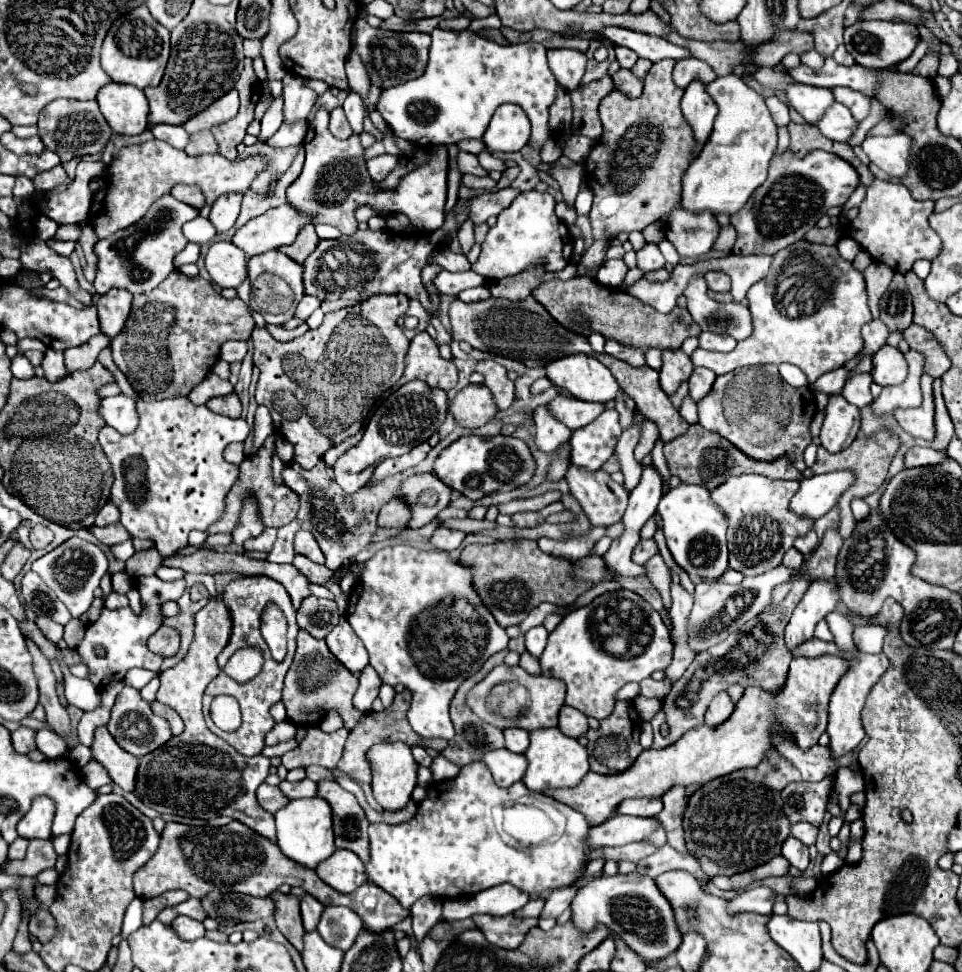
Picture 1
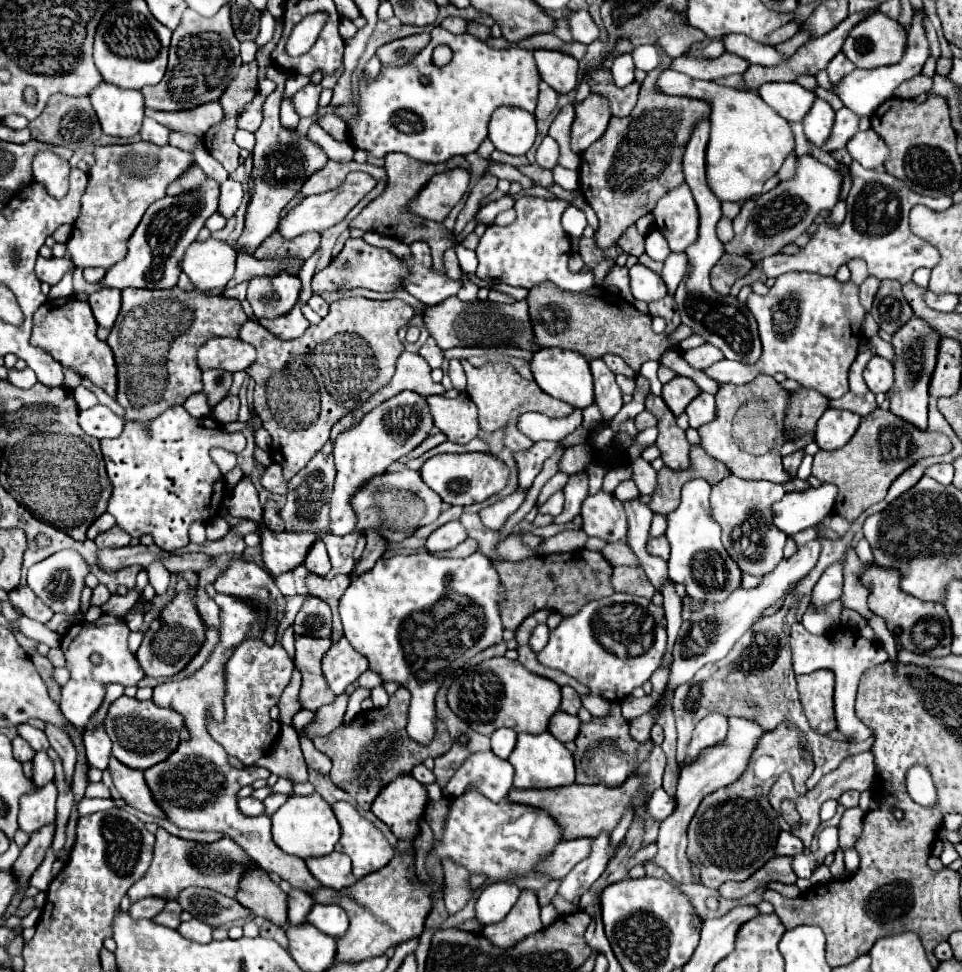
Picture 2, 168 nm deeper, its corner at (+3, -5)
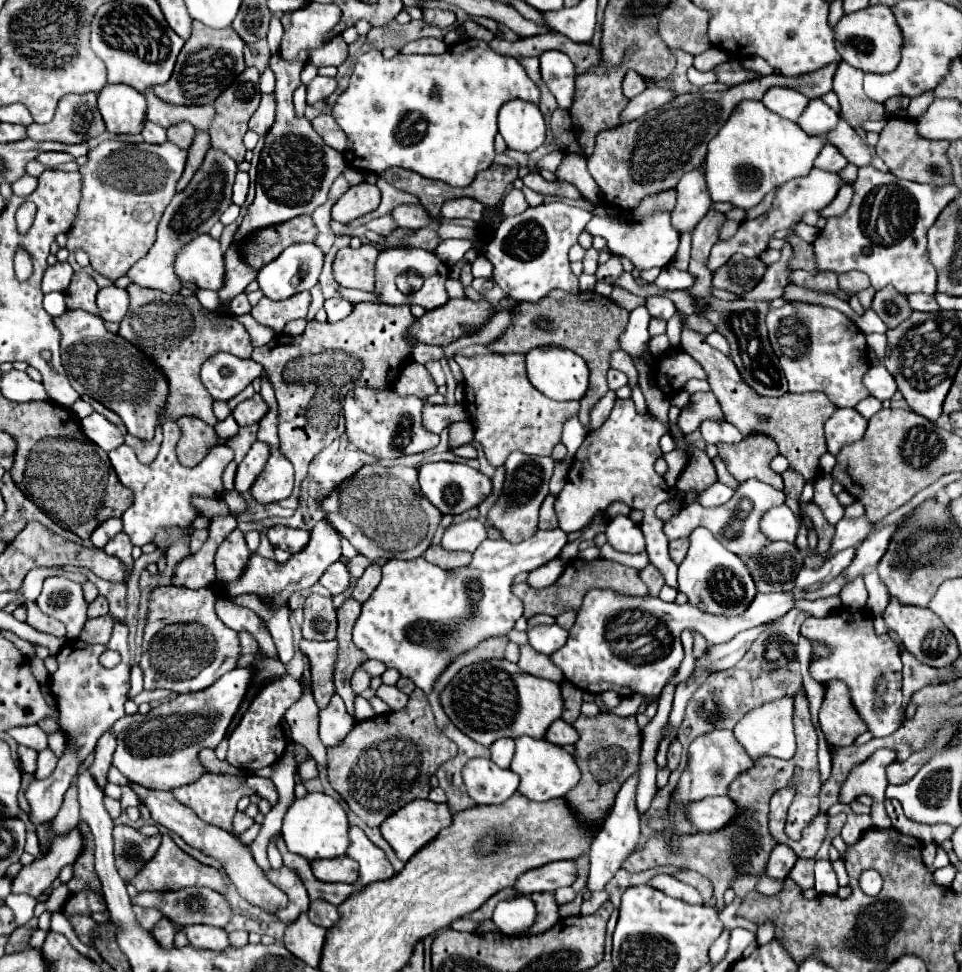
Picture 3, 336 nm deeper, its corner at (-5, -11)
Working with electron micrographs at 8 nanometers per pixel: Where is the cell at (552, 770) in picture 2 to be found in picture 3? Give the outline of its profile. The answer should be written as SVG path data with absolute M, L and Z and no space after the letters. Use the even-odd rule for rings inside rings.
M518 737L516 753L514 753L510 769L520 775L518 791L532 801L548 801L554 797L564 797L580 781L580 769L576 765L574 757L570 753L566 753L562 747L558 747L546 739Z

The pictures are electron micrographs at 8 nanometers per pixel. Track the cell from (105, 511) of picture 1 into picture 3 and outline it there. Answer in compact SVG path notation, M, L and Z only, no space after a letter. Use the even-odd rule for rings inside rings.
M108 519L104 521L90 537L90 541L94 543L94 547L104 547L114 535L118 535L122 531L122 521L120 519Z

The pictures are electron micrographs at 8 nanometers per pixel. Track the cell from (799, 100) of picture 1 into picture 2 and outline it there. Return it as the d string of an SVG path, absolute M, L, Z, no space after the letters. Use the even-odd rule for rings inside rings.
M766 83L758 89L758 95L774 107L788 121L802 121L810 111L816 95L800 87L798 83Z

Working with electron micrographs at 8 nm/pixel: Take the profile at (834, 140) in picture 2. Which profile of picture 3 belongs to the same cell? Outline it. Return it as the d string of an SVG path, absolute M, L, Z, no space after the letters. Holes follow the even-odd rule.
M824 145L814 161L814 167L822 171L830 171L830 173L840 173L846 165L848 165L846 157L834 145Z

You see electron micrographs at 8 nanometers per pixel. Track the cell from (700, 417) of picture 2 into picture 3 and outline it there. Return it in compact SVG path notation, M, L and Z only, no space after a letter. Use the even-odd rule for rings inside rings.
M702 421L700 433L706 443L734 443L742 439L742 433L728 421Z

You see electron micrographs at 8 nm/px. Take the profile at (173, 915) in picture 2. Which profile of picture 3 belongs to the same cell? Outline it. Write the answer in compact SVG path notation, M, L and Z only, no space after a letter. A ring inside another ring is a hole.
M162 917L158 921L158 925L154 925L152 933L154 933L154 939L162 941L162 945L172 945L174 943L174 935L176 935L176 927L168 917Z

